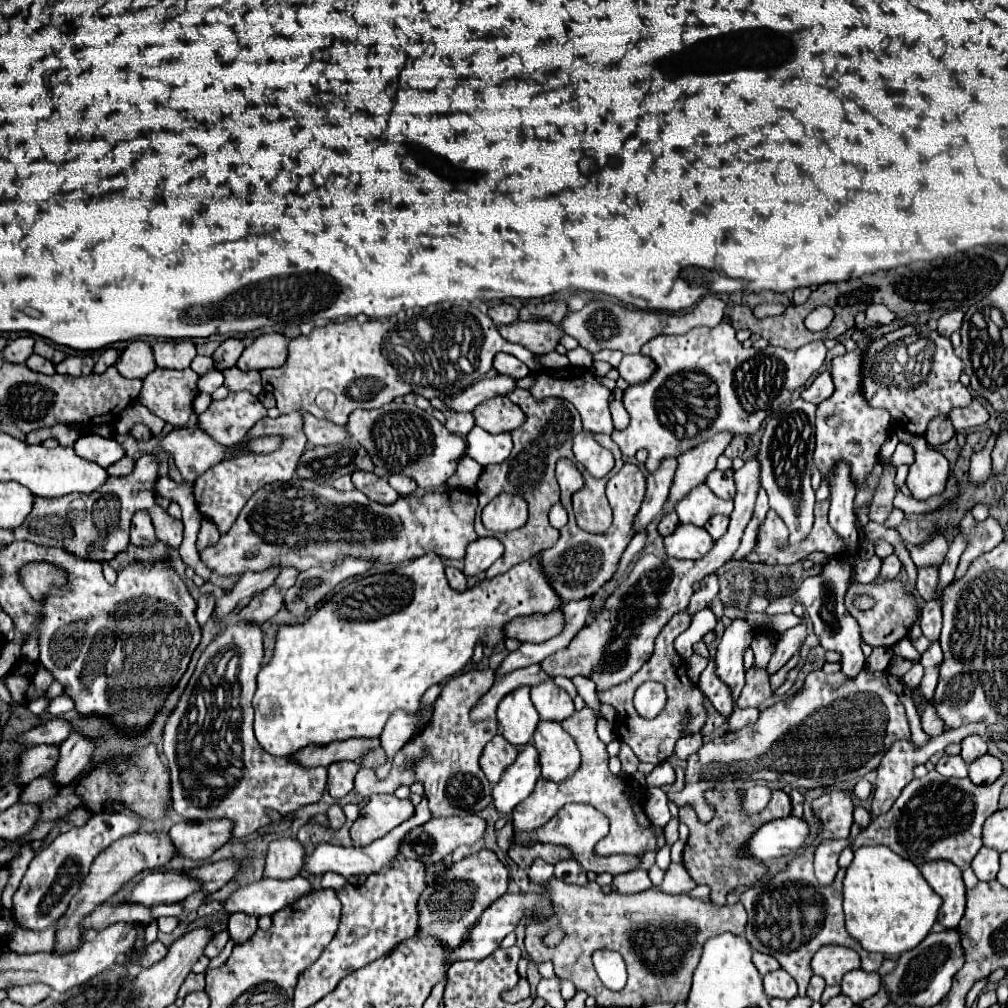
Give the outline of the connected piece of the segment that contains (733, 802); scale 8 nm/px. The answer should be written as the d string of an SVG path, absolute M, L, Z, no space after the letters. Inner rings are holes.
M713 790L705 794L707 802L717 808L717 816L709 824L701 824L691 808L679 810L679 820L689 826L689 840L683 852L683 864L697 884L707 884L711 888L711 902L725 904L725 896L739 886L753 886L767 868L753 858L743 858L741 846L749 836L765 822L783 818L791 814L791 798L783 790L771 790L769 804L757 814L745 814L743 810L743 790Z

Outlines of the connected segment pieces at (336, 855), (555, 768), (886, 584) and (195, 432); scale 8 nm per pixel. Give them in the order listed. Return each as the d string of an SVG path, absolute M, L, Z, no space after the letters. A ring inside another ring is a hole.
M427 798L421 800L421 804L417 806L417 812L413 814L413 818L409 818L407 822L403 822L399 828L391 830L387 836L367 844L367 846L351 846L351 848L343 848L343 846L333 846L333 844L319 844L315 848L315 852L311 856L305 858L303 862L303 868L307 874L311 876L317 876L317 874L325 874L325 872L335 872L335 874L345 874L345 876L353 876L353 874L375 874L379 872L385 864L389 864L397 852L399 852L399 844L403 840L403 836L411 830L411 828L417 828L421 824L425 824L427 820L431 818L431 812L427 808Z
M539 722L533 746L539 752L539 764L547 780L561 782L579 768L579 750L559 722Z
M877 578L873 580L869 586L849 586L847 590L845 606L849 614L859 622L859 628L861 628L861 638L865 644L869 646L885 646L885 648L891 648L893 644L897 644L899 640L903 640L911 630L911 626L915 624L915 620L919 618L919 606L913 598L913 594L907 590L907 586L901 582L901 580L883 580L883 578ZM859 594L869 594L875 598L875 606L867 612L861 612L852 605L855 596Z
M197 426L175 428L159 440L159 448L175 458L175 464L183 476L183 484L191 484L199 474L225 458L229 448L223 448L213 438L207 438Z

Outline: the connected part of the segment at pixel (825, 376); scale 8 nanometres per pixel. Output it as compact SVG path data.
M821 372L821 374L813 380L813 384L801 392L801 398L807 400L807 402L811 402L811 404L819 404L819 402L827 400L831 394L833 394L831 374L829 374L829 372Z

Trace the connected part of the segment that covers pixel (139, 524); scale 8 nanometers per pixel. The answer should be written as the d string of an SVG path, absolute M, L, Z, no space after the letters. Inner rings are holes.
M145 512L135 514L131 524L131 544L145 548L145 546L153 546L155 542L157 542L157 536L155 536L155 528L151 524L149 514Z

